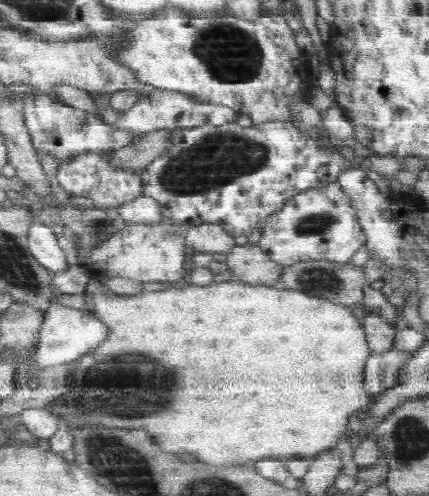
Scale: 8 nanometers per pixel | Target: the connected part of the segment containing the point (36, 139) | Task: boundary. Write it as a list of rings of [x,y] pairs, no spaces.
[[[48,98],[28,100],[21,109],[38,159],[41,160],[41,156],[52,156],[58,163],[57,166],[88,155],[112,154],[115,150],[137,143],[144,135],[142,132],[133,132],[125,126],[110,124],[94,112],[64,104],[52,104]]]

